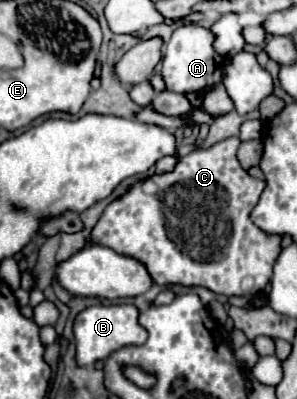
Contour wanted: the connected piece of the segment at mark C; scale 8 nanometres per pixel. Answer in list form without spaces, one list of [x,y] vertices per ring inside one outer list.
[[[230,137],[216,143],[210,149],[192,151],[190,155],[182,157],[172,173],[152,175],[146,181],[136,183],[126,195],[112,201],[96,227],[92,229],[92,243],[108,245],[116,253],[130,255],[146,265],[154,283],[158,285],[200,285],[208,287],[214,293],[232,297],[244,295],[244,279],[252,277],[252,291],[256,293],[270,283],[274,261],[280,255],[280,237],[266,235],[250,221],[250,211],[258,203],[260,193],[264,191],[266,183],[262,179],[244,177],[248,175],[236,159],[240,139]]]

